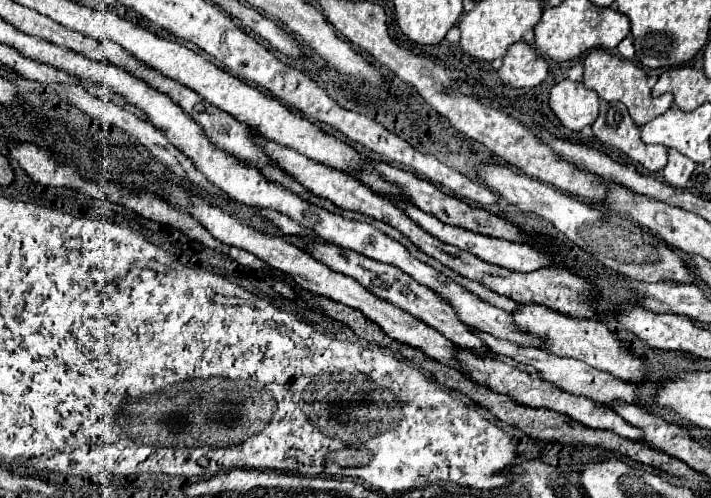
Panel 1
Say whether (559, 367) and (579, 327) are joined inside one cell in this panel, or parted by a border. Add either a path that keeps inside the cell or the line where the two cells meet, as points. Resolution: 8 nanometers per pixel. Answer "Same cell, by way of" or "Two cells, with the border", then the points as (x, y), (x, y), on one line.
Two cells, with the border (541, 347), (542, 350), (556, 354), (556, 356), (581, 360), (594, 368), (598, 368), (598, 370), (613, 374), (620, 380), (636, 382)

